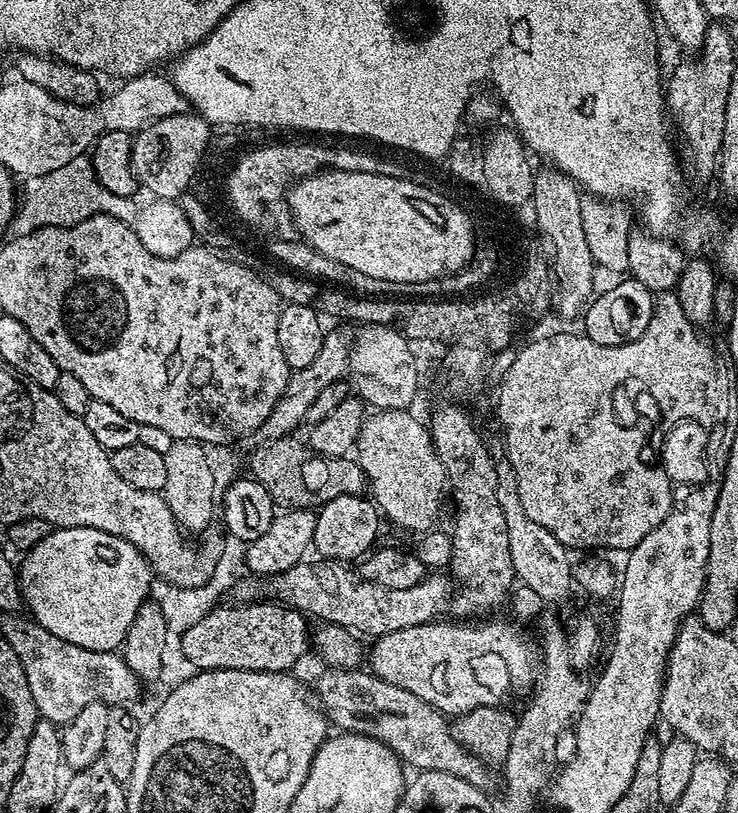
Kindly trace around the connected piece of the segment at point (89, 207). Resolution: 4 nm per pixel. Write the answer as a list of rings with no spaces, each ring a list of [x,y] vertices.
[[[87,155],[66,162],[59,170],[41,176],[30,176],[23,181],[18,196],[16,215],[10,225],[12,236],[25,236],[39,228],[68,228],[91,216],[106,214],[119,220],[131,221],[137,213],[137,205],[127,196],[110,194],[106,186],[98,182]]]

